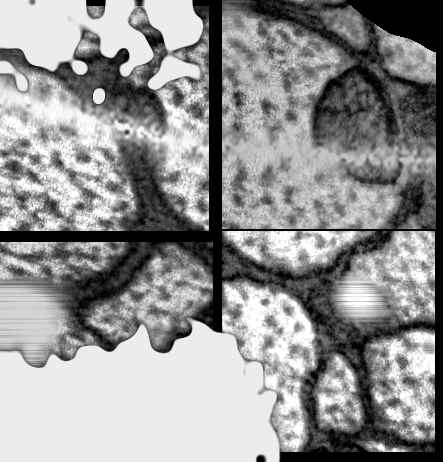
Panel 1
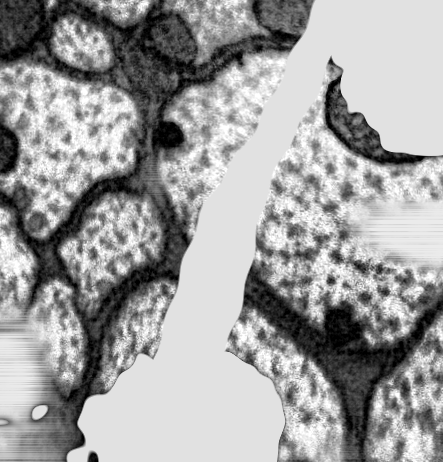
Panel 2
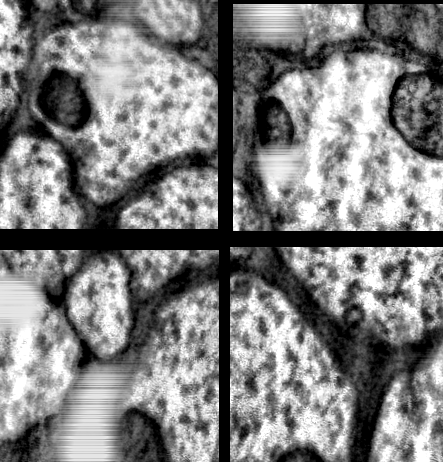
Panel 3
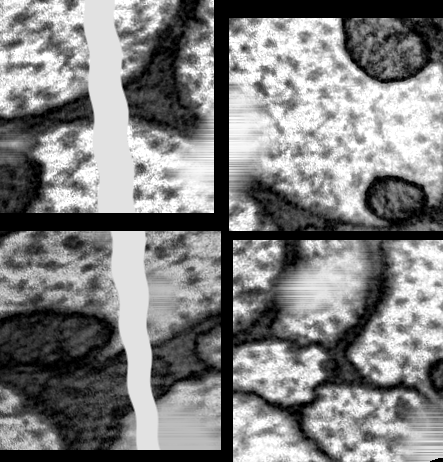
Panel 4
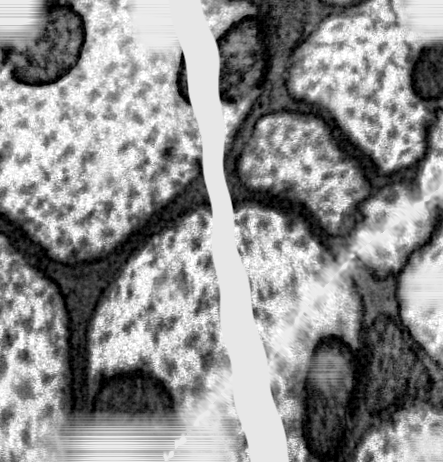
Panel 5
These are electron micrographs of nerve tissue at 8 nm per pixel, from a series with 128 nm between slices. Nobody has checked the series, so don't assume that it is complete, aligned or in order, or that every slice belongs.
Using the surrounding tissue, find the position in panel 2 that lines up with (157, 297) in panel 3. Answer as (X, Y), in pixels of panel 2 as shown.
(93, 294)

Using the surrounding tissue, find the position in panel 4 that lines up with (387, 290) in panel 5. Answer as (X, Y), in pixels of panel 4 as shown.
(208, 368)

